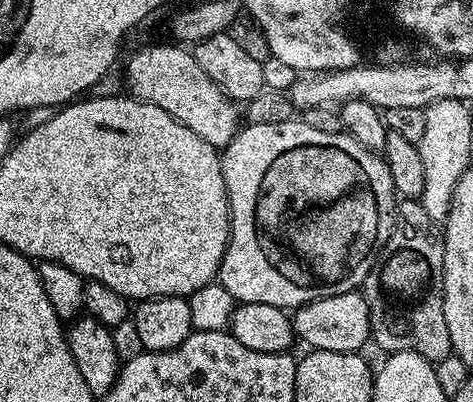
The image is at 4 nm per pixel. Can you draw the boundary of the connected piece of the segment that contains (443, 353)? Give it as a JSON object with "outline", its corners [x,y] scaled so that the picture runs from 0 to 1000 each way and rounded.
{"outline":[[[875,493],[850,495],[835,515],[835,555],[810,624],[793,644],[789,667],[772,687],[763,729],[780,756],[784,841],[810,876],[854,871],[882,876],[913,905],[928,905],[934,891],[953,891],[958,873],[949,846],[949,806],[941,806],[937,764],[937,575],[930,555],[918,552],[899,527],[892,500]]]}

